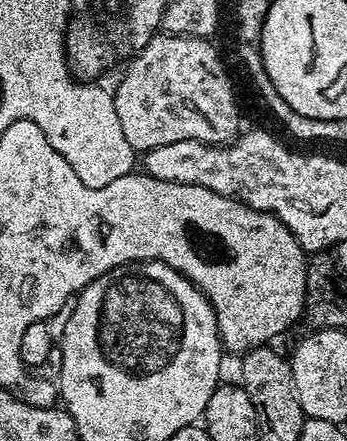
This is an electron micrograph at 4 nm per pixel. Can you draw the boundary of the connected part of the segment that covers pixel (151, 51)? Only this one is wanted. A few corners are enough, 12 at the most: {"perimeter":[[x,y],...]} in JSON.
{"perimeter":[[158,32],[112,95],[135,152],[232,143],[213,44]]}

